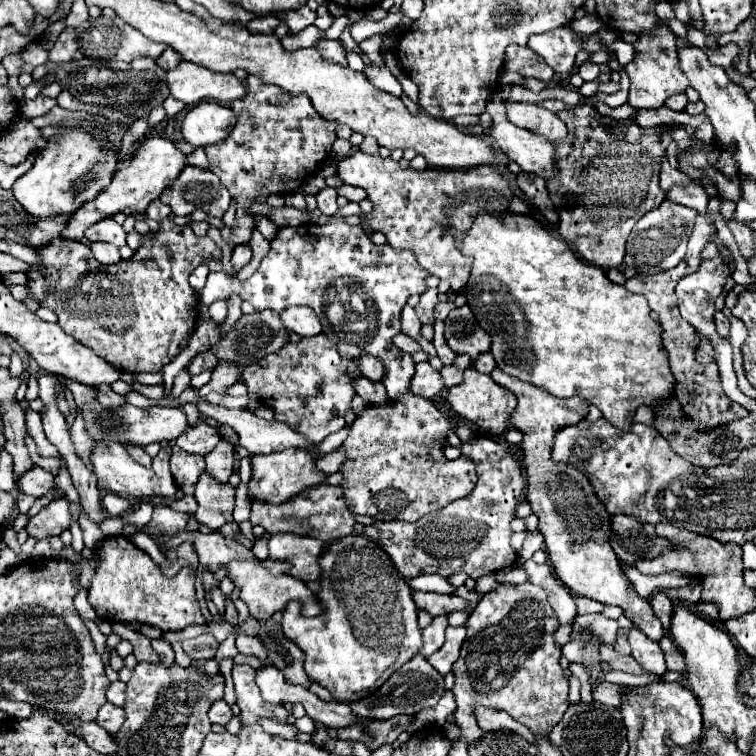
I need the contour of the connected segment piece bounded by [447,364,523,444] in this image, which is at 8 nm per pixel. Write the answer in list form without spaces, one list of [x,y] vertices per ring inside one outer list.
[[[471,364],[465,370],[465,380],[453,388],[449,388],[449,396],[447,396],[451,408],[463,416],[465,420],[473,422],[481,432],[493,436],[493,438],[503,438],[511,444],[519,444],[523,438],[523,432],[517,430],[515,426],[511,426],[511,412],[517,406],[517,398],[513,392],[505,390],[503,386],[495,384],[487,374],[481,374],[475,370],[475,366]]]

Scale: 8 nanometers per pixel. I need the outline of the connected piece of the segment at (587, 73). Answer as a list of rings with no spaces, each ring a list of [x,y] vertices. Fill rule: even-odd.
[[[585,60],[585,62],[579,66],[579,76],[581,76],[583,80],[595,80],[599,74],[601,74],[599,64],[593,64],[593,62]]]

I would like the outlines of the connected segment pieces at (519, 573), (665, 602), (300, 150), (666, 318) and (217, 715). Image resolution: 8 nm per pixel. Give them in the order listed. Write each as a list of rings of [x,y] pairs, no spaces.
[[[521,566],[501,570],[501,572],[497,572],[495,576],[497,576],[497,580],[499,580],[501,584],[507,584],[507,582],[509,582],[509,584],[525,584],[525,582],[529,582],[529,576],[525,574],[525,570],[523,570]]]
[[[655,592],[651,598],[651,608],[655,610],[655,616],[663,622],[665,628],[669,628],[671,624],[671,614],[673,614],[673,604],[671,600],[663,594],[663,592]]]
[[[247,76],[245,90],[247,94],[243,98],[231,102],[237,124],[227,140],[219,146],[205,148],[211,170],[237,200],[237,228],[233,228],[231,234],[235,246],[247,244],[251,238],[254,218],[246,212],[249,206],[253,202],[265,202],[269,194],[297,192],[303,186],[303,180],[315,174],[319,164],[329,160],[331,144],[335,142],[335,124],[315,114],[307,94],[287,94],[285,90],[279,90],[279,86],[261,84],[255,76]]]
[[[699,214],[699,218],[695,218],[693,234],[689,238],[687,254],[685,254],[683,262],[679,262],[671,270],[665,270],[665,272],[653,276],[651,282],[649,282],[649,276],[635,276],[635,278],[629,278],[623,284],[629,292],[643,294],[647,298],[647,302],[649,302],[649,308],[659,314],[659,324],[661,324],[661,330],[663,330],[661,332],[661,342],[669,352],[671,372],[675,376],[675,396],[681,402],[685,414],[693,420],[693,424],[697,428],[703,428],[703,430],[709,430],[709,428],[715,428],[715,426],[721,426],[721,424],[727,424],[731,420],[747,416],[747,410],[743,406],[739,406],[737,402],[731,402],[731,398],[727,398],[727,394],[723,394],[717,364],[701,366],[701,364],[695,362],[695,358],[693,358],[693,352],[695,352],[695,346],[693,346],[695,344],[695,328],[687,320],[681,318],[679,308],[677,308],[675,284],[679,282],[679,278],[683,278],[685,274],[691,274],[691,272],[695,272],[699,268],[701,250],[705,248],[707,242],[717,242],[717,234],[715,234],[715,228],[713,228],[709,216]]]
[[[225,700],[215,702],[215,704],[211,706],[211,710],[209,710],[209,720],[211,720],[213,724],[225,726],[231,718],[233,718],[233,712],[231,712],[231,708],[229,708],[229,704],[227,704]]]

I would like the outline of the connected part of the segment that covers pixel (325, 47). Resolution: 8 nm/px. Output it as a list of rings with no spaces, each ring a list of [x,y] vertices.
[[[319,40],[317,46],[315,46],[323,58],[331,60],[331,62],[339,62],[343,66],[347,66],[347,60],[345,60],[345,52],[343,52],[343,46],[339,40]]]

